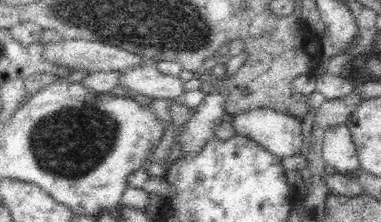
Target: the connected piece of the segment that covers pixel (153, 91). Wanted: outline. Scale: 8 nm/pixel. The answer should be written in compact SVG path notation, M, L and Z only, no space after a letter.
M156 64L132 67L122 71L118 85L127 87L131 93L146 95L153 99L173 101L184 93L184 81L180 76L162 74Z

